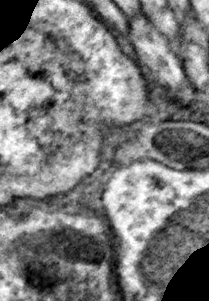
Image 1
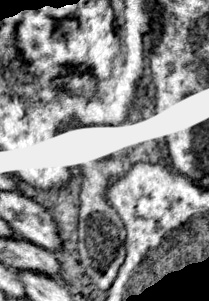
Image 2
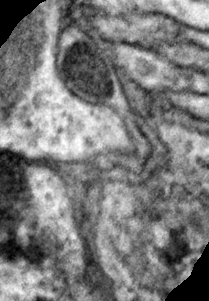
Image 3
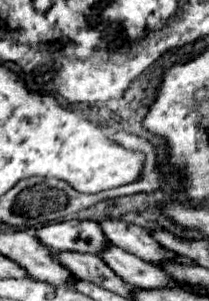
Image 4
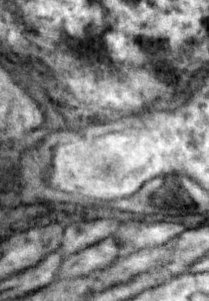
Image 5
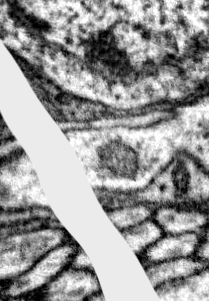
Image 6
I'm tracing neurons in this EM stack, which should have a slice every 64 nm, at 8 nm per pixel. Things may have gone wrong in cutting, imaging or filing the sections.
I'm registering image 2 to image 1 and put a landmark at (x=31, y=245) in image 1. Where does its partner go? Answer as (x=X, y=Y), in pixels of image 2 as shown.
(x=197, y=75)

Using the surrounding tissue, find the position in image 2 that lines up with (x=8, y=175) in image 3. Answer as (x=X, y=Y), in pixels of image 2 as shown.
(x=207, y=169)

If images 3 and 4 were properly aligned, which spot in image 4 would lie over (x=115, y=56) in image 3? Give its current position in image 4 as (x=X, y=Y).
(x=52, y=230)

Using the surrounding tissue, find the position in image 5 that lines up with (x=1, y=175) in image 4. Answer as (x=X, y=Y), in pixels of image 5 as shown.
(x=207, y=174)

